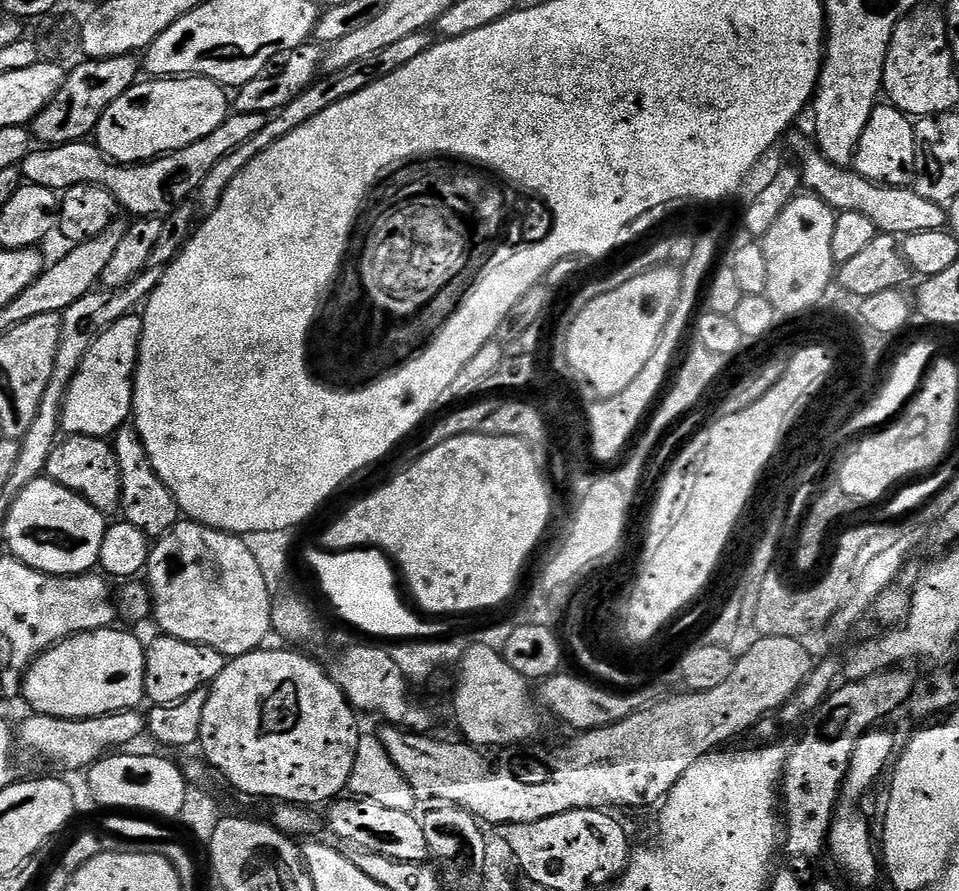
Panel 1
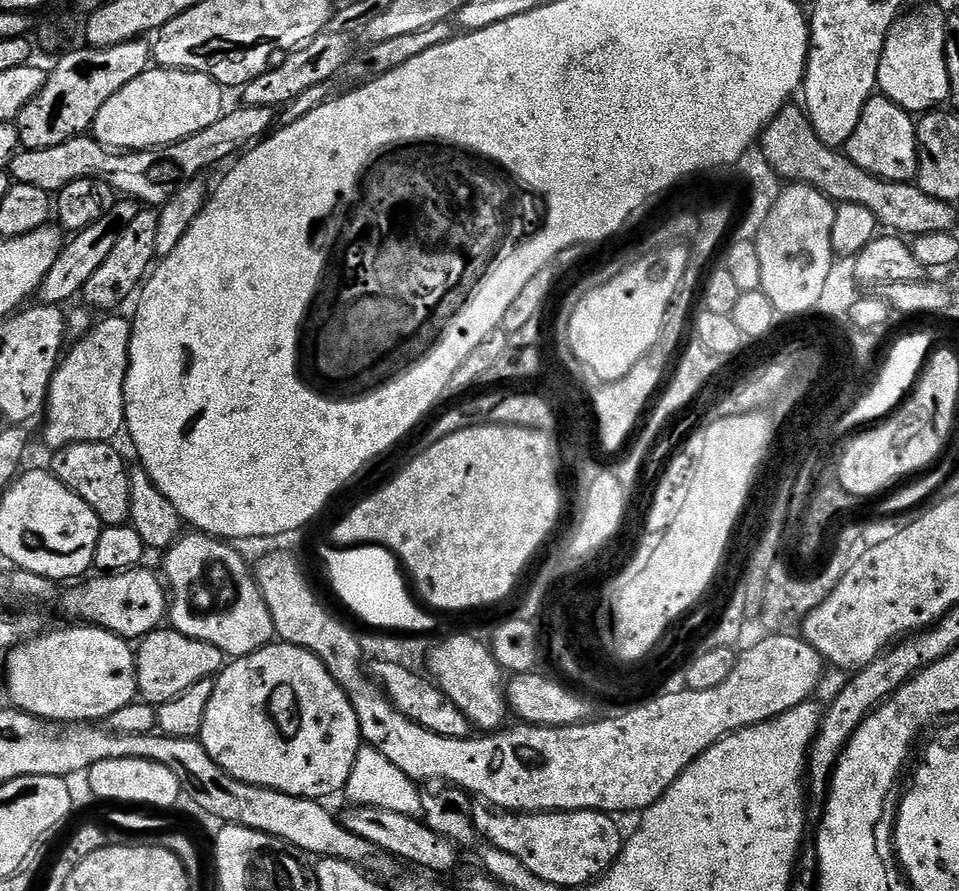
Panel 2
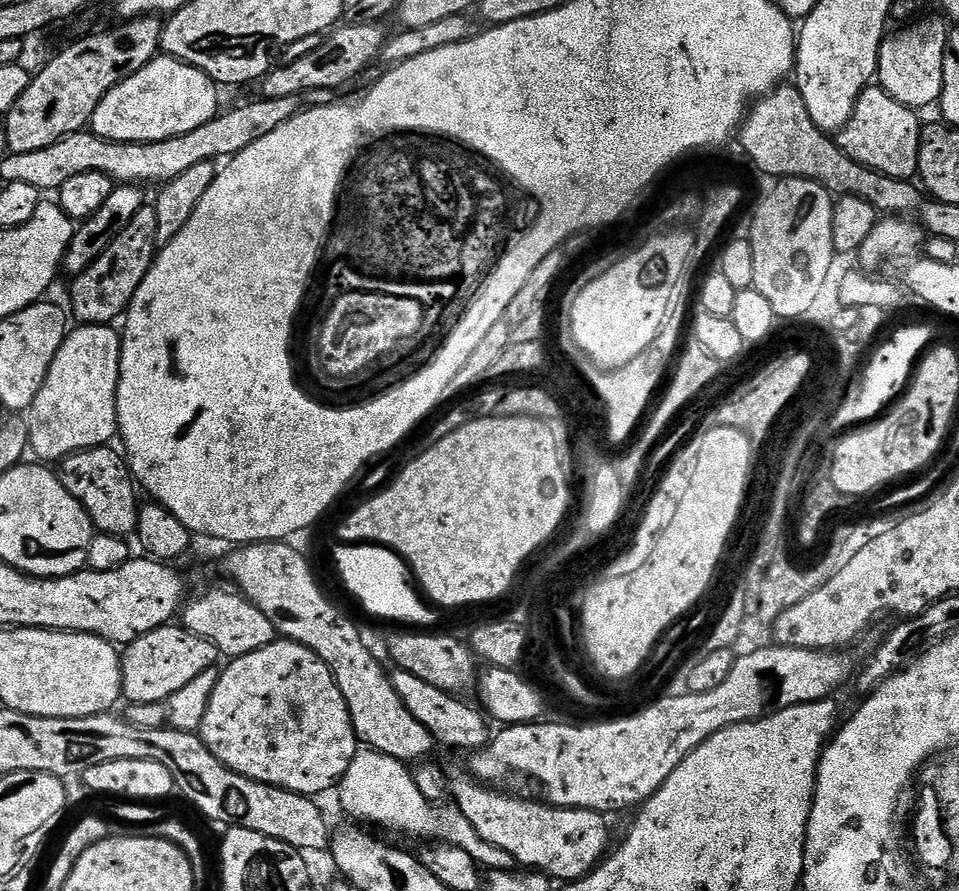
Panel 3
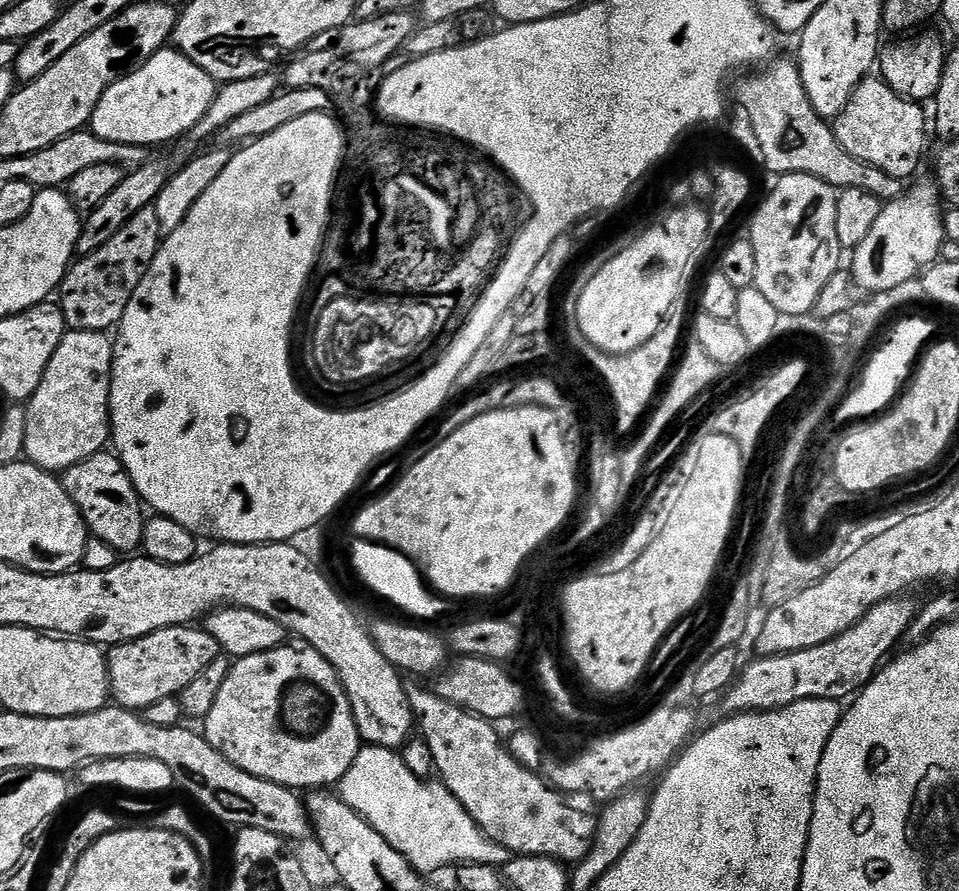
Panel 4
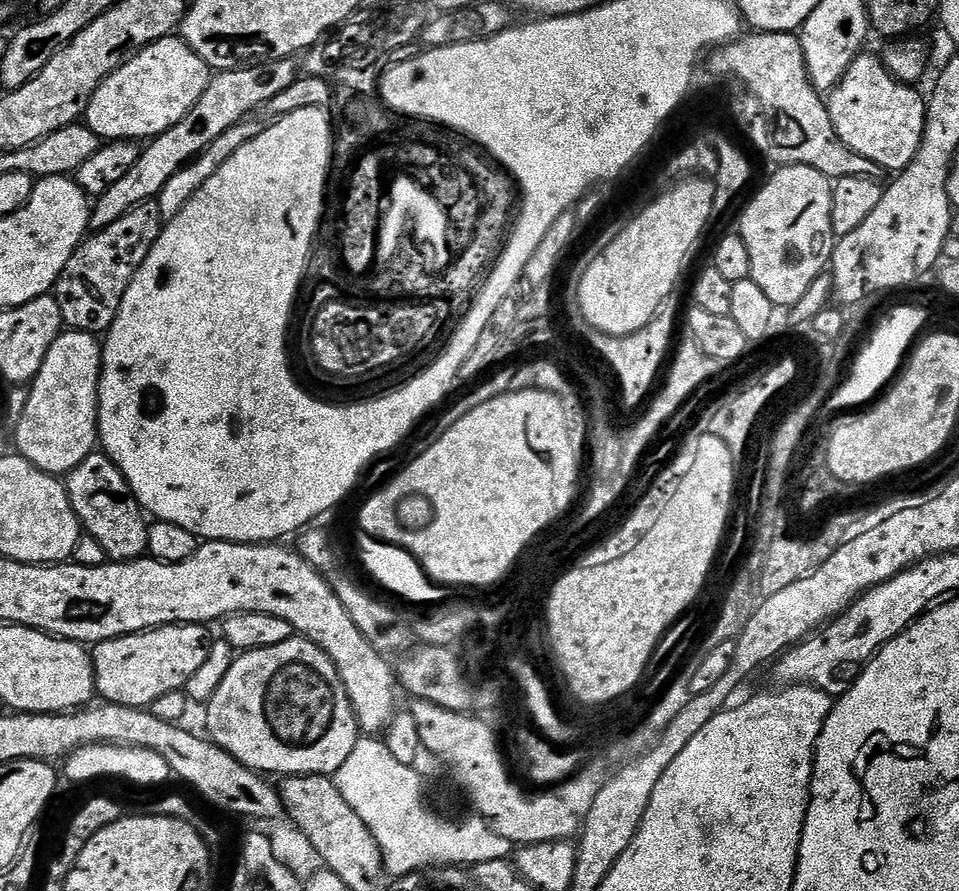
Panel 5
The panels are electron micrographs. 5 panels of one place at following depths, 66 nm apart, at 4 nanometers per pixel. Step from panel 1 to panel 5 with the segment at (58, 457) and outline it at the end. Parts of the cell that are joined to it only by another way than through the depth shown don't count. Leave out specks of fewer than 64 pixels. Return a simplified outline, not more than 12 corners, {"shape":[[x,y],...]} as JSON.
{"shape":[[103,450],[68,473],[70,506],[109,561],[147,553],[150,524]]}

